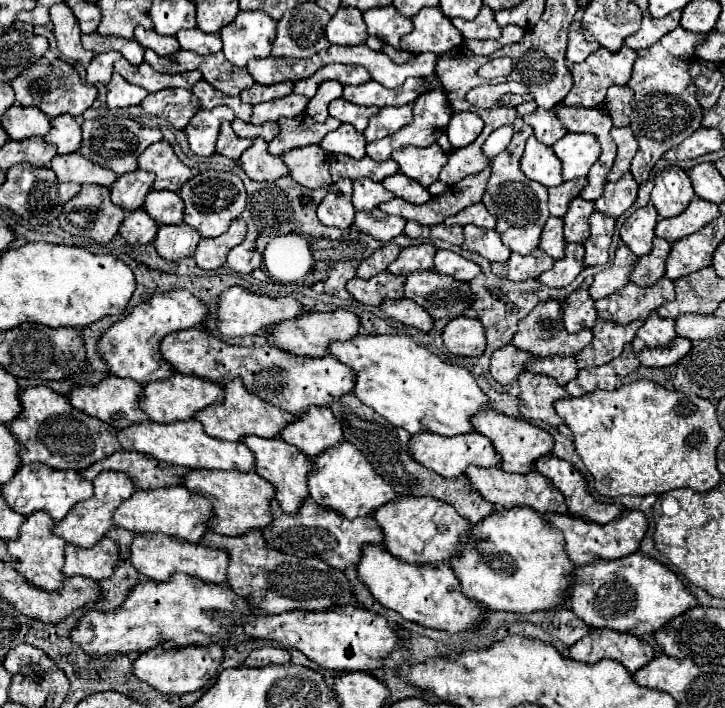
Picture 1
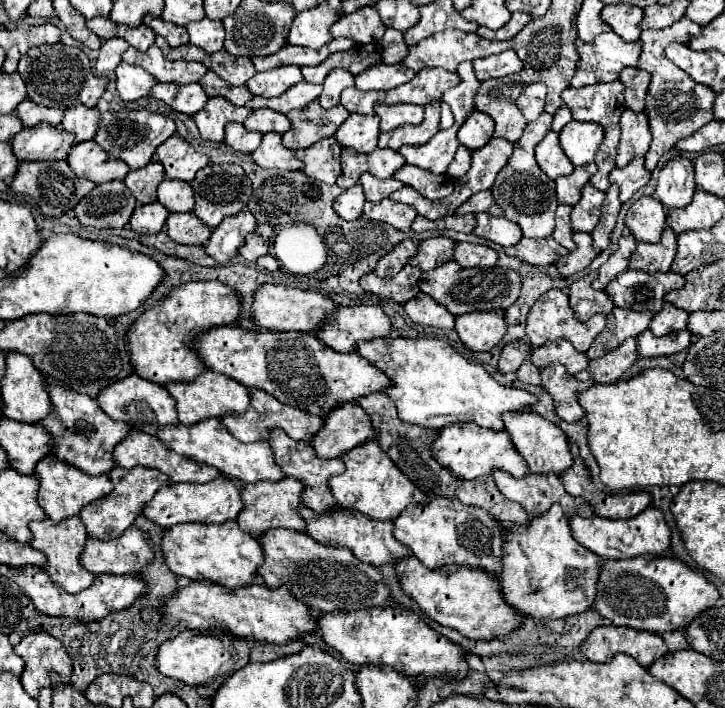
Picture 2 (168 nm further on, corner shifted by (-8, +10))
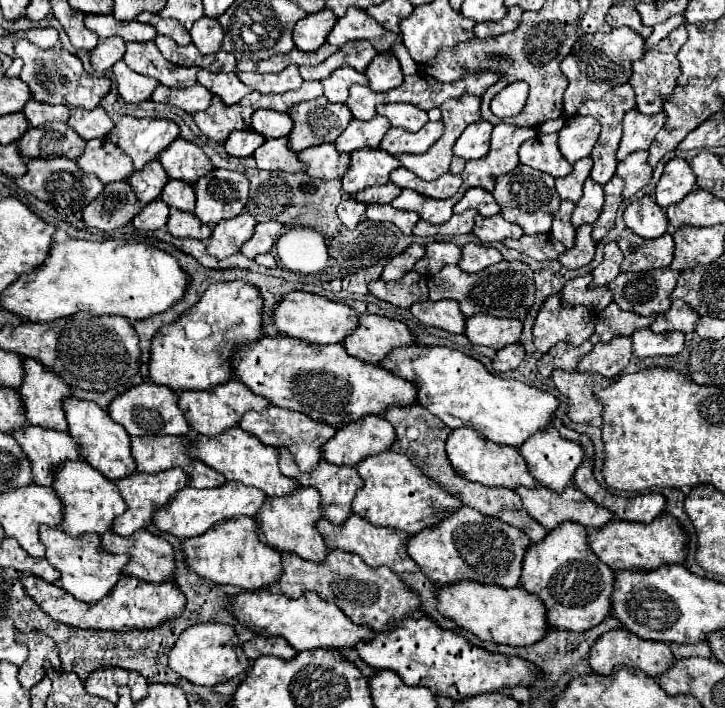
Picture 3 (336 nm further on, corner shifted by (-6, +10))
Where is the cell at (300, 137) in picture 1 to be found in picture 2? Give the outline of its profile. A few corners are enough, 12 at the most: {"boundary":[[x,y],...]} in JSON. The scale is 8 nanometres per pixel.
{"boundary":[[314,100],[288,114],[282,136],[290,150],[332,136],[348,116],[342,104],[324,110]]}

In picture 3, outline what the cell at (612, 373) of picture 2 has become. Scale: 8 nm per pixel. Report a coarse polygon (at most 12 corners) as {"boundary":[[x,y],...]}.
{"boundary":[[628,336],[598,342],[580,358],[578,372],[614,378],[632,356]]}

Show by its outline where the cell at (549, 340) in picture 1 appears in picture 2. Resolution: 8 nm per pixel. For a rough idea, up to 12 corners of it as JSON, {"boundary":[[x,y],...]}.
{"boundary":[[552,288],[526,320],[534,348],[564,338],[586,352],[604,330],[594,314],[576,322],[568,294]]}

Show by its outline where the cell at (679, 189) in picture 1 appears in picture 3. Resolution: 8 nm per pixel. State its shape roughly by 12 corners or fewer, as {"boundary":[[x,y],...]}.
{"boundary":[[672,158],[658,180],[654,200],[678,204],[696,186],[690,164]]}

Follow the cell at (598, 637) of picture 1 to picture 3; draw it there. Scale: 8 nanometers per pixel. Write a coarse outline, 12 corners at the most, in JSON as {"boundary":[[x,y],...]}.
{"boundary":[[628,630],[602,634],[588,658],[596,674],[632,666],[658,678],[674,666],[668,644]]}

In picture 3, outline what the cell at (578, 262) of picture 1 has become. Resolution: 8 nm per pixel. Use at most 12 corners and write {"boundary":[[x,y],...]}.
{"boundary":[[590,224],[576,230],[574,246],[558,258],[566,268],[594,260]]}

